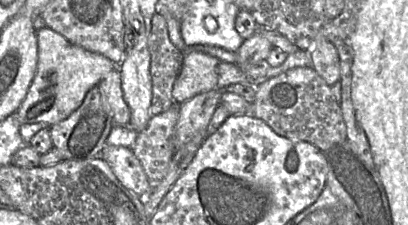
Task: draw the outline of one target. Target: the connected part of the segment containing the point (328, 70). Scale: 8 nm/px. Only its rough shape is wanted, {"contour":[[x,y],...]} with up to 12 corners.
{"contour":[[318,35],[306,50],[328,85],[340,82],[335,46]]}

